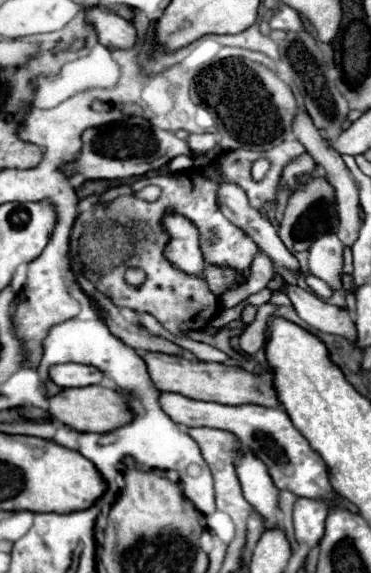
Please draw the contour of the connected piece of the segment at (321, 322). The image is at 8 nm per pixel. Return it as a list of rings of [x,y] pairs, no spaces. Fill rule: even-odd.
[[[283,284],[283,288],[293,302],[299,318],[305,320],[309,326],[327,334],[343,336],[349,342],[355,340],[355,324],[347,310],[319,300],[315,294],[301,290],[297,284]]]

